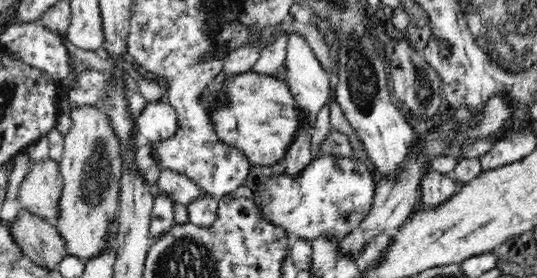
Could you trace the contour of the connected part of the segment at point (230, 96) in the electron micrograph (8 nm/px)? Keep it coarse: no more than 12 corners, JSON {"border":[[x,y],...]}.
{"border":[[286,79],[226,81],[212,117],[252,164],[284,161],[303,121]]}

